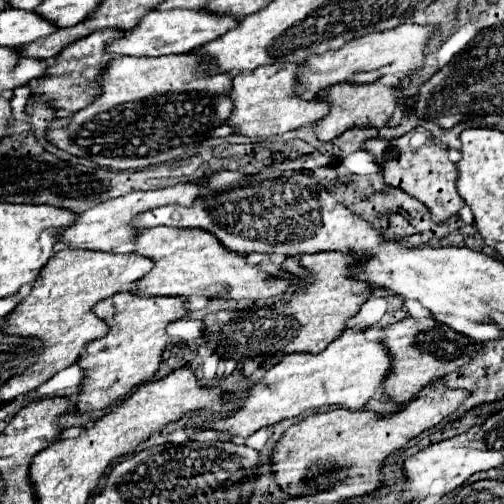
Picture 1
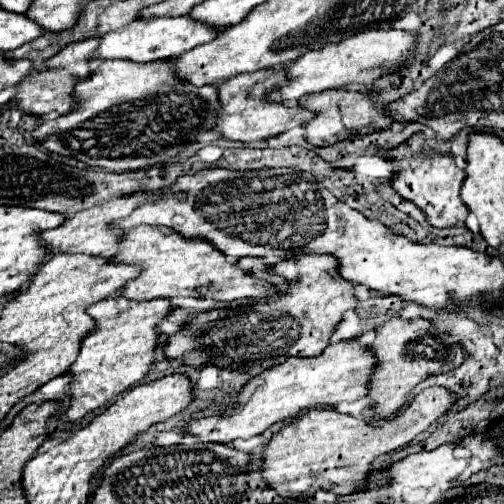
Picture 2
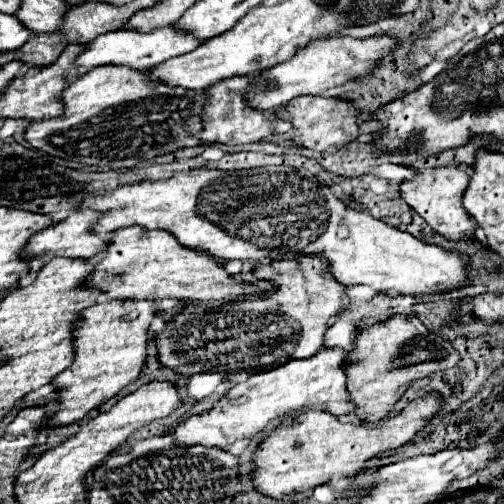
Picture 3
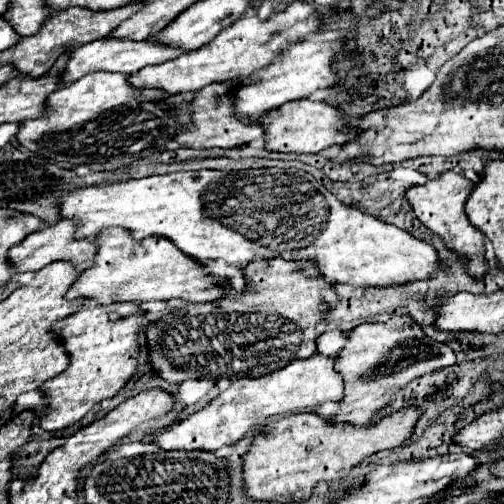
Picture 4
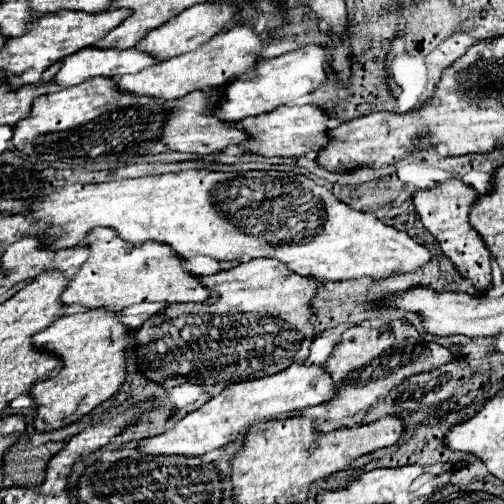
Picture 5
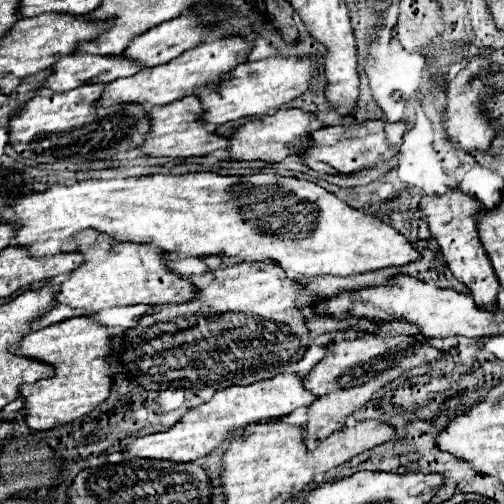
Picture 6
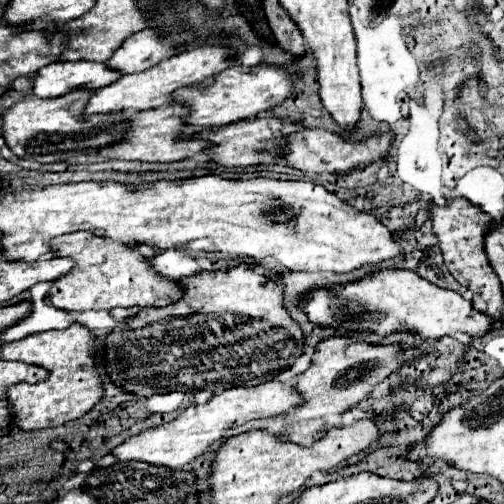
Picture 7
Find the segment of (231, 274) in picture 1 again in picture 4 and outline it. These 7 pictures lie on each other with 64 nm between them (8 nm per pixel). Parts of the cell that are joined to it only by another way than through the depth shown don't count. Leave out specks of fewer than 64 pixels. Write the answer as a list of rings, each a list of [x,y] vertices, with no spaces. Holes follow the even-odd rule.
[[[106,228],[98,234],[96,238],[98,252],[92,260],[92,266],[82,270],[78,280],[70,286],[66,292],[66,300],[76,300],[76,298],[92,298],[98,304],[114,304],[114,302],[146,302],[146,300],[172,300],[180,298],[186,302],[212,302],[220,298],[226,288],[216,284],[212,276],[204,274],[202,264],[184,256],[170,240],[164,240],[160,236],[150,236],[148,240],[132,240],[128,232],[122,228]]]

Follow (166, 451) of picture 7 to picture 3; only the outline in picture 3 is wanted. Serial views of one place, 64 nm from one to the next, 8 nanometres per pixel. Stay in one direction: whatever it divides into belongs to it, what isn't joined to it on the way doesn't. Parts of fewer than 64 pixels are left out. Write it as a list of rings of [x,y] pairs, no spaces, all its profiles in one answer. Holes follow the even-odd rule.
[[[322,348],[316,356],[306,360],[290,360],[284,366],[278,366],[270,372],[252,374],[248,380],[232,386],[214,406],[202,414],[190,416],[180,422],[174,430],[176,446],[208,446],[208,448],[226,448],[242,438],[252,438],[262,432],[262,428],[276,418],[296,416],[302,410],[320,408],[330,400],[346,400],[346,376],[340,366],[346,352],[336,348]]]

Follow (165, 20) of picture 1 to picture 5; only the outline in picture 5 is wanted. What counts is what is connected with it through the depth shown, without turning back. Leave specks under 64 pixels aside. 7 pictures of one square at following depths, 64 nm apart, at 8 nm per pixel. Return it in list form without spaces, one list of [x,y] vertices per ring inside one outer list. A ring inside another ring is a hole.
[[[82,48],[80,52],[70,54],[62,60],[62,68],[56,72],[52,82],[58,84],[60,88],[70,88],[96,76],[118,78],[124,74],[136,74],[148,66],[152,66],[152,56],[136,52],[136,48],[128,50]]]

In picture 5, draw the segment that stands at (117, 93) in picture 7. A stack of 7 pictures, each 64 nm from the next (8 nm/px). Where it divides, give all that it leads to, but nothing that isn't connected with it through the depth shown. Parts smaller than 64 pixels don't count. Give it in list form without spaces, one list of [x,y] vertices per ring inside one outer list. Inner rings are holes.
[[[234,26],[232,30],[224,34],[216,34],[212,40],[202,44],[202,48],[182,54],[178,58],[166,60],[152,64],[144,68],[138,74],[132,76],[120,76],[116,80],[116,88],[120,92],[136,94],[136,96],[152,96],[156,100],[176,100],[182,98],[194,90],[210,90],[210,88],[220,88],[232,80],[232,76],[240,76],[240,72],[248,72],[252,64],[258,60],[258,52],[270,44],[272,40],[264,42],[254,28],[250,26]]]

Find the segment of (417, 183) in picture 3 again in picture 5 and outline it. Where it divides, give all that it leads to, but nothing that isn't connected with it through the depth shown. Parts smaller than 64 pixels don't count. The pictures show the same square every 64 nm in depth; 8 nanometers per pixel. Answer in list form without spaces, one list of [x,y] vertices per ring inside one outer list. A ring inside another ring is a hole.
[[[448,180],[436,188],[420,190],[414,194],[416,212],[426,226],[426,230],[438,240],[444,256],[448,256],[462,278],[468,278],[478,292],[486,292],[492,286],[492,270],[490,270],[490,252],[482,242],[480,234],[472,228],[468,214],[472,204],[478,200],[478,192],[472,186],[466,186],[460,180]]]

